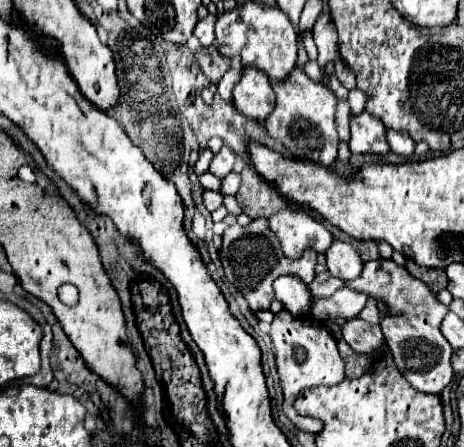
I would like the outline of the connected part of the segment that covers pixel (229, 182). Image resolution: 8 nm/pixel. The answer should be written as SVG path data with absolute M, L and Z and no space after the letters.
M230 173L228 177L222 179L222 195L234 195L240 189L240 175Z

